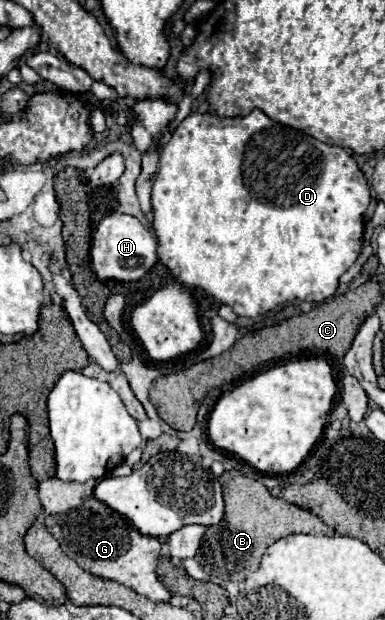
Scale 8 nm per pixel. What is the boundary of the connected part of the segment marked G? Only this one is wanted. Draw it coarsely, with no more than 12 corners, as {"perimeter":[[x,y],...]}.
{"perimeter":[[38,485],[46,529],[84,571],[150,601],[160,541],[94,497]]}

